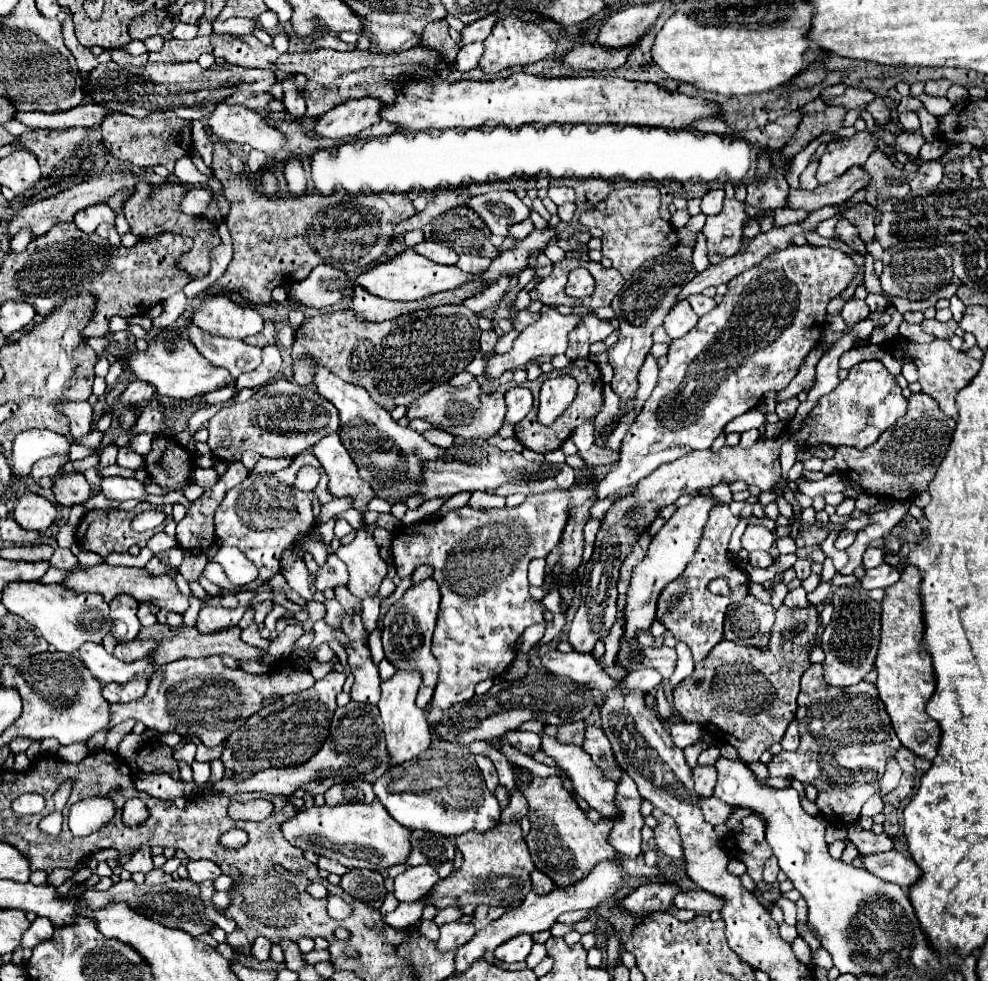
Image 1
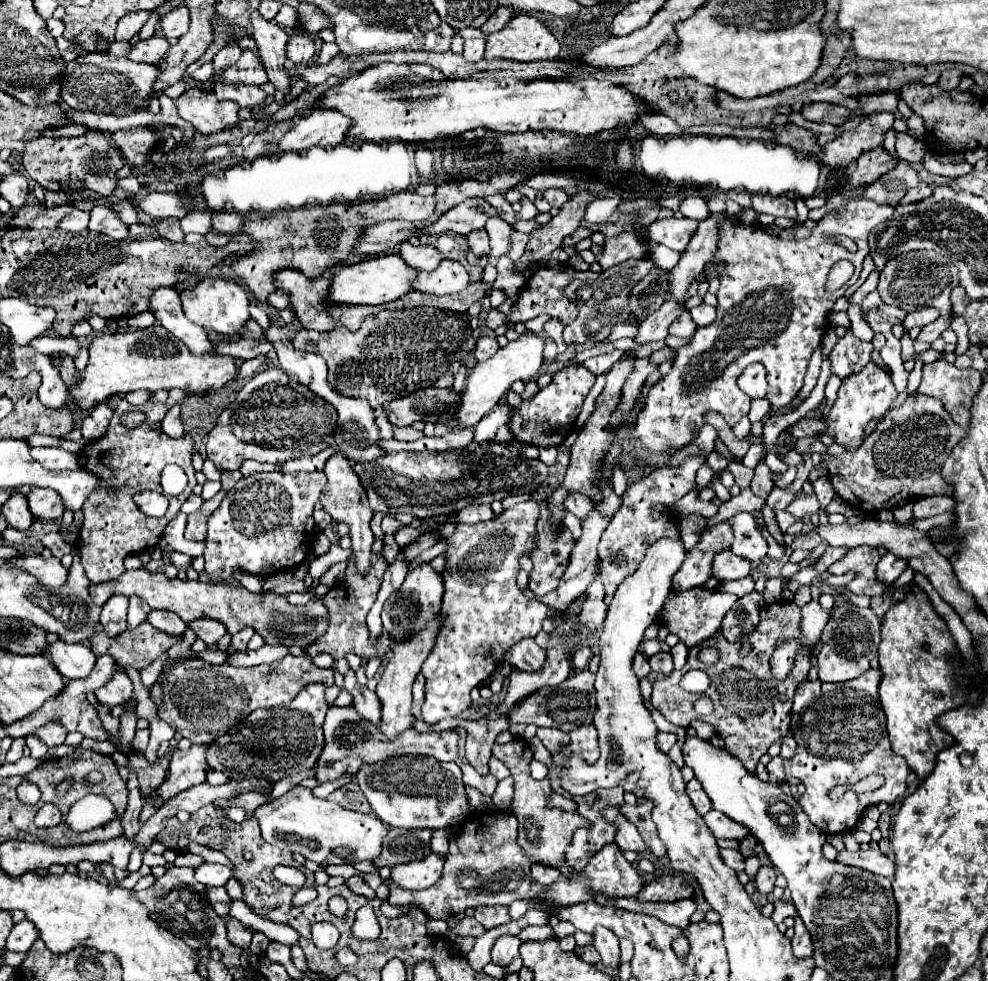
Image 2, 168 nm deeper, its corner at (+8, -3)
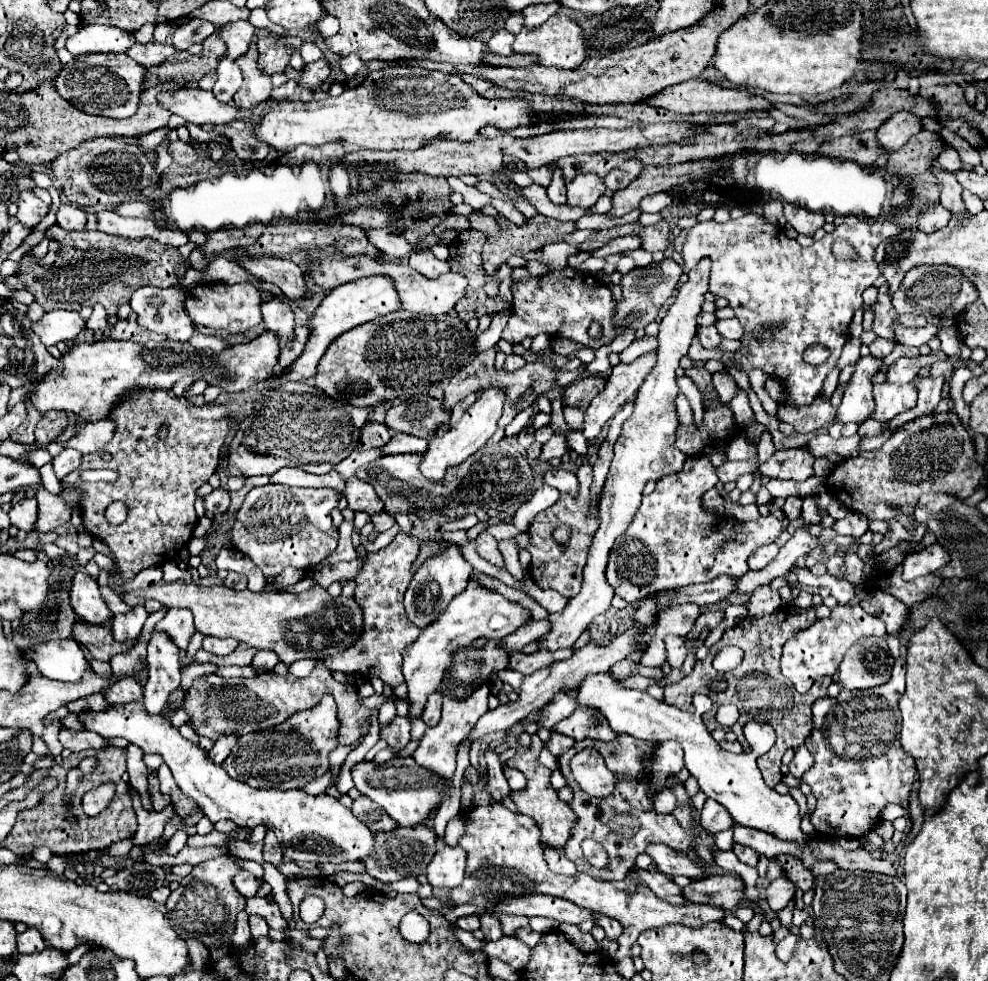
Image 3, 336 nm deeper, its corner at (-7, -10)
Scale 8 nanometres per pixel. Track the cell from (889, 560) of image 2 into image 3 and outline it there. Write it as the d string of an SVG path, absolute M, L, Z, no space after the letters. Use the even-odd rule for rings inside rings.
M940 543L928 545L918 553L912 553L904 559L904 573L902 579L904 581L912 581L920 575L928 575L938 571L940 567L944 567L948 563L948 553L944 551L944 547L940 547Z

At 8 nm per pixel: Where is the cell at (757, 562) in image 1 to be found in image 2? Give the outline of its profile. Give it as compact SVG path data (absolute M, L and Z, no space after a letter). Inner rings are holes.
M723 550L713 560L713 574L717 580L737 580L749 576L753 570L753 564L749 560L741 560L741 556L733 556L731 550Z

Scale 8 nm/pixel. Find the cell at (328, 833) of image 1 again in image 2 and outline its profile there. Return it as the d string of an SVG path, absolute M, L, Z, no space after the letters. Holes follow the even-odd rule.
M295 786L285 796L261 804L255 808L253 816L259 820L265 842L289 852L299 852L317 864L355 864L361 860L375 860L381 854L383 838L389 832L375 814L353 812L333 802L319 800L303 786Z

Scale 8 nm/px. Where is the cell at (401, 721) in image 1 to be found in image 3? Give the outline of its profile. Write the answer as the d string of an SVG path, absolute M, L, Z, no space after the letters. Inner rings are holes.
M472 579L468 583L468 587L460 595L456 595L456 599L452 599L452 603L444 611L444 615L440 615L440 619L436 619L436 623L430 623L420 633L420 637L404 649L402 671L406 677L406 685L408 685L408 699L412 703L410 717L422 715L428 695L432 691L438 691L438 687L444 679L444 671L448 669L448 665L452 661L452 653L458 647L470 645L478 637L502 639L502 637L518 631L520 627L524 627L530 619L532 619L532 615L526 607L502 597L496 591L482 587L476 579Z

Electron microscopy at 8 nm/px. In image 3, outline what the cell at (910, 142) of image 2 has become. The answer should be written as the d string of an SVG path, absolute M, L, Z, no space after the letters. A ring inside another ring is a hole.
M940 171L940 173L934 173L934 175L936 175L936 179L938 179L938 183L940 183L940 191L942 191L942 195L940 195L940 205L946 207L952 215L958 215L958 213L970 215L970 213L966 211L964 203L962 203L962 187L960 187L960 183L956 181L954 173L950 173L950 171Z

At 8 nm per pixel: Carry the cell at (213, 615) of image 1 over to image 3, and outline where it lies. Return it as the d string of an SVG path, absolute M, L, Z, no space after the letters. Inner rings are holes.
M206 637L202 649L212 655L230 655L238 647L236 639L218 639L218 637Z

